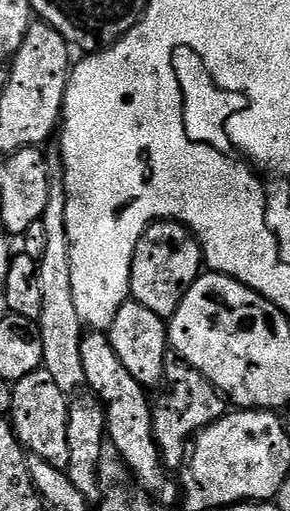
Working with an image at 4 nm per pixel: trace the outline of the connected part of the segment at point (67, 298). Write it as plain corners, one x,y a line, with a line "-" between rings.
58,153
47,154
47,172
51,179
51,191
41,219
45,224
47,242
45,256
39,262
44,301
38,321
41,342
45,344
42,369
47,370
49,376
53,376
57,388
61,388
64,392
72,392
71,390
75,389
78,391
85,383
85,368
81,360
81,340
85,327
77,316
77,307
73,304
73,272
69,260
69,236
65,224
67,186
63,183
63,160

